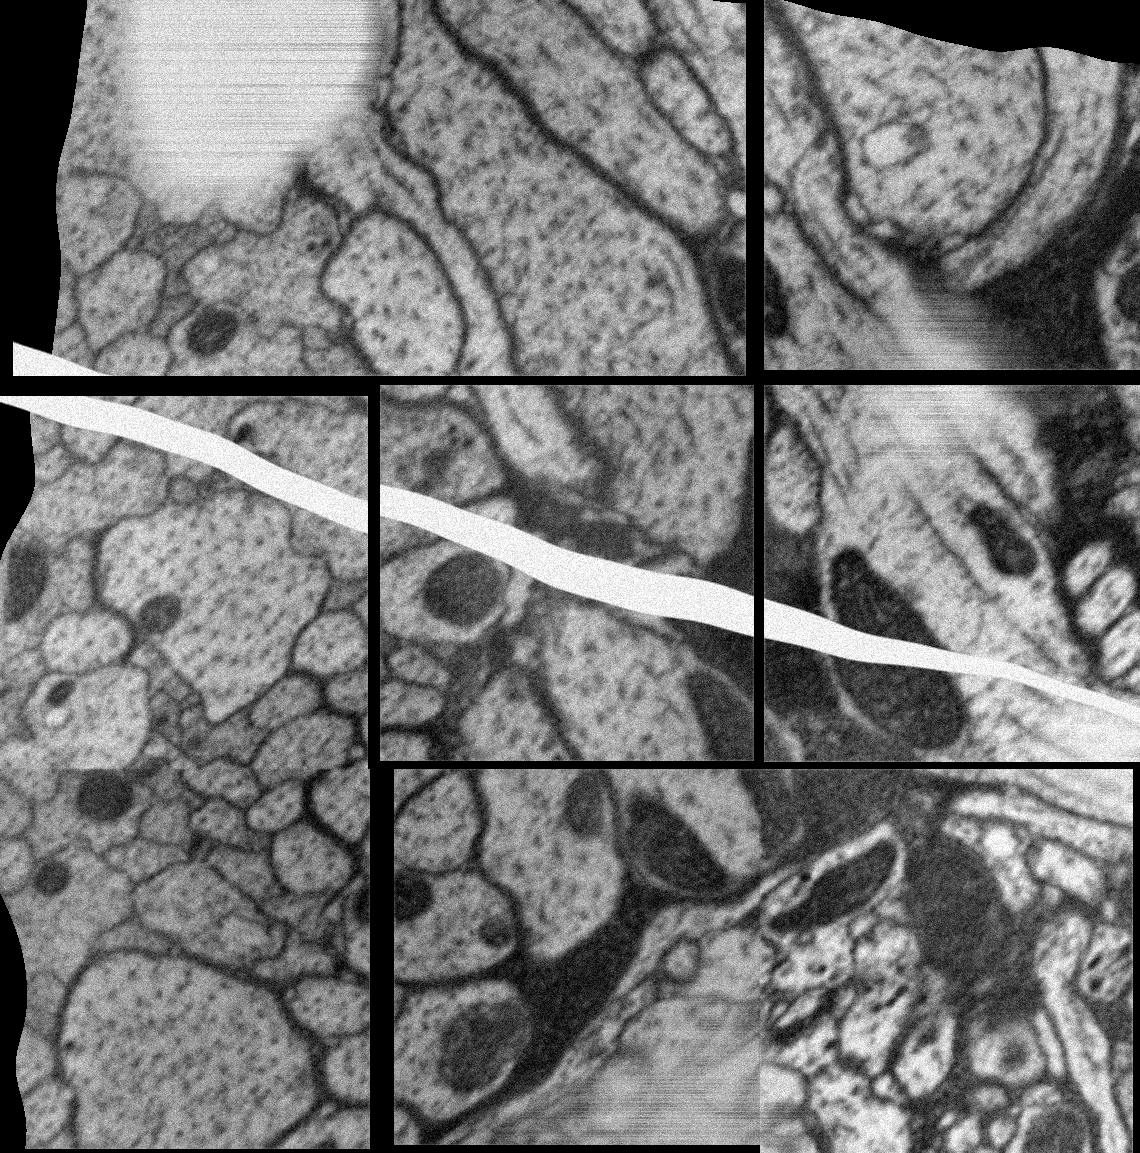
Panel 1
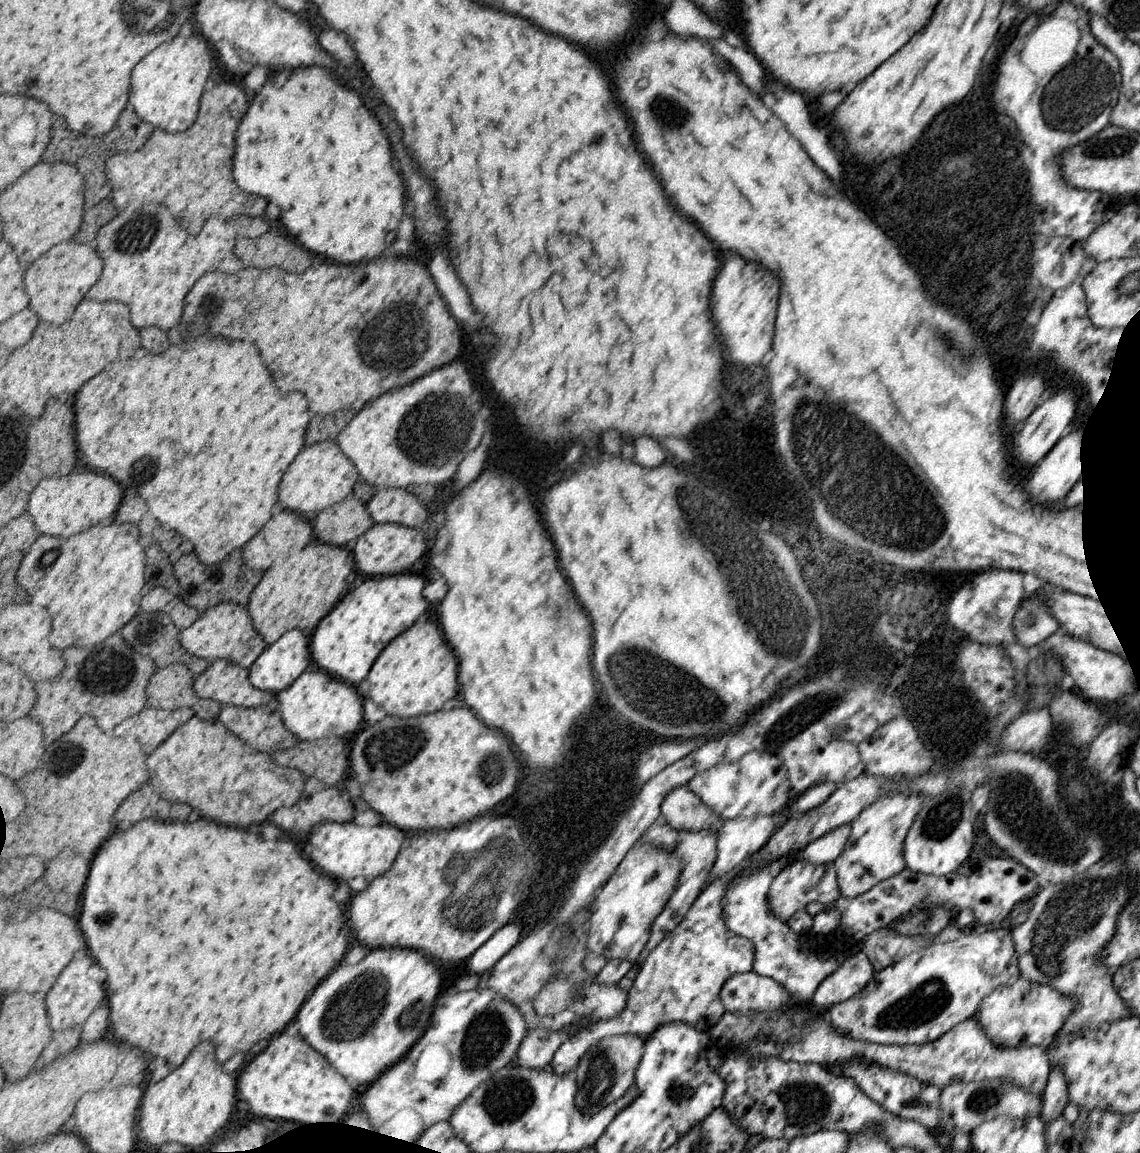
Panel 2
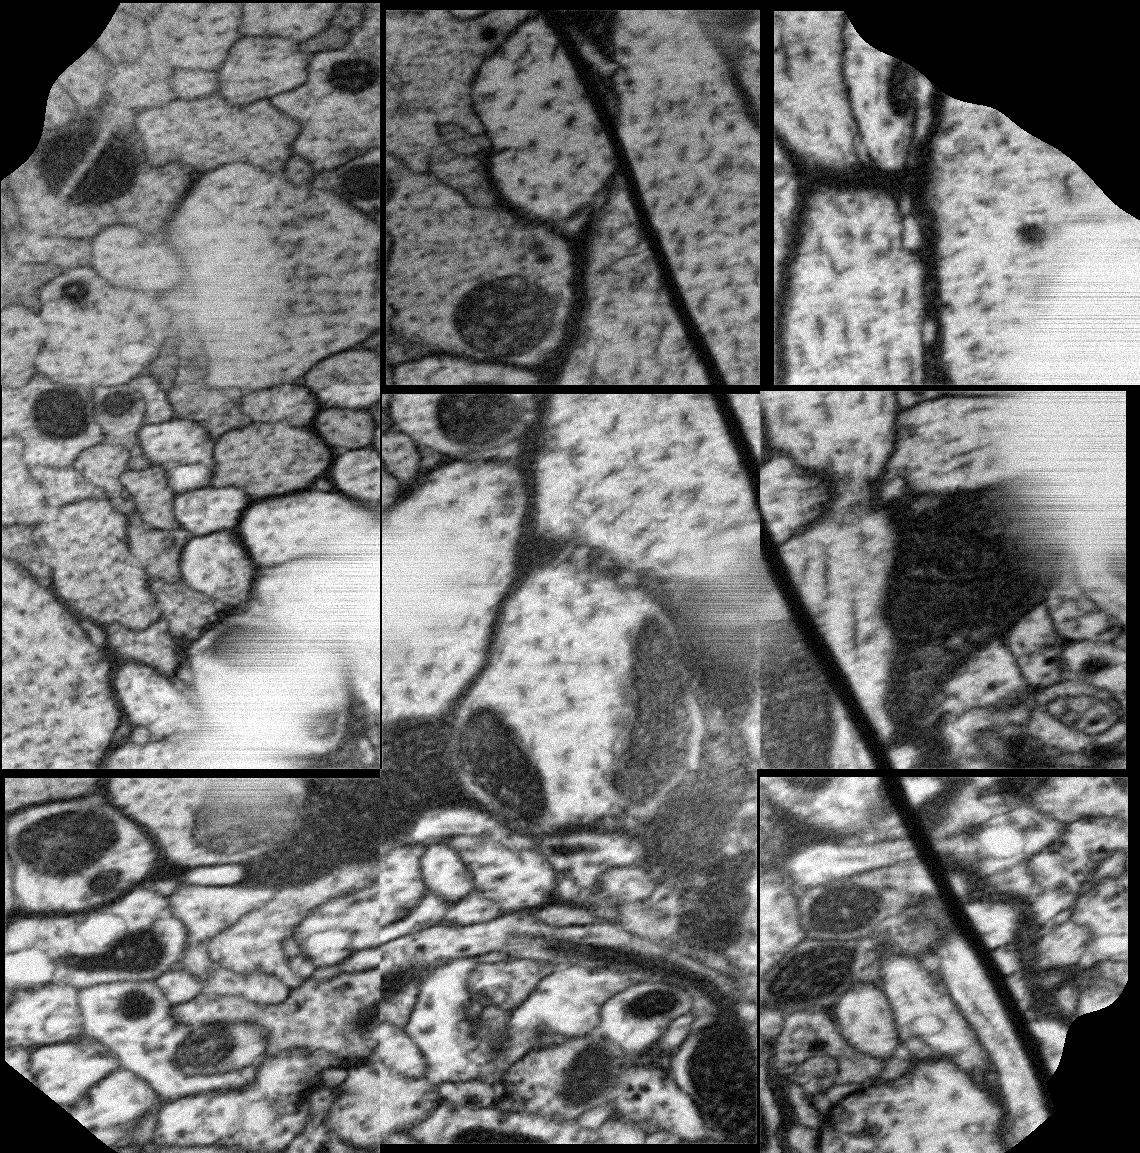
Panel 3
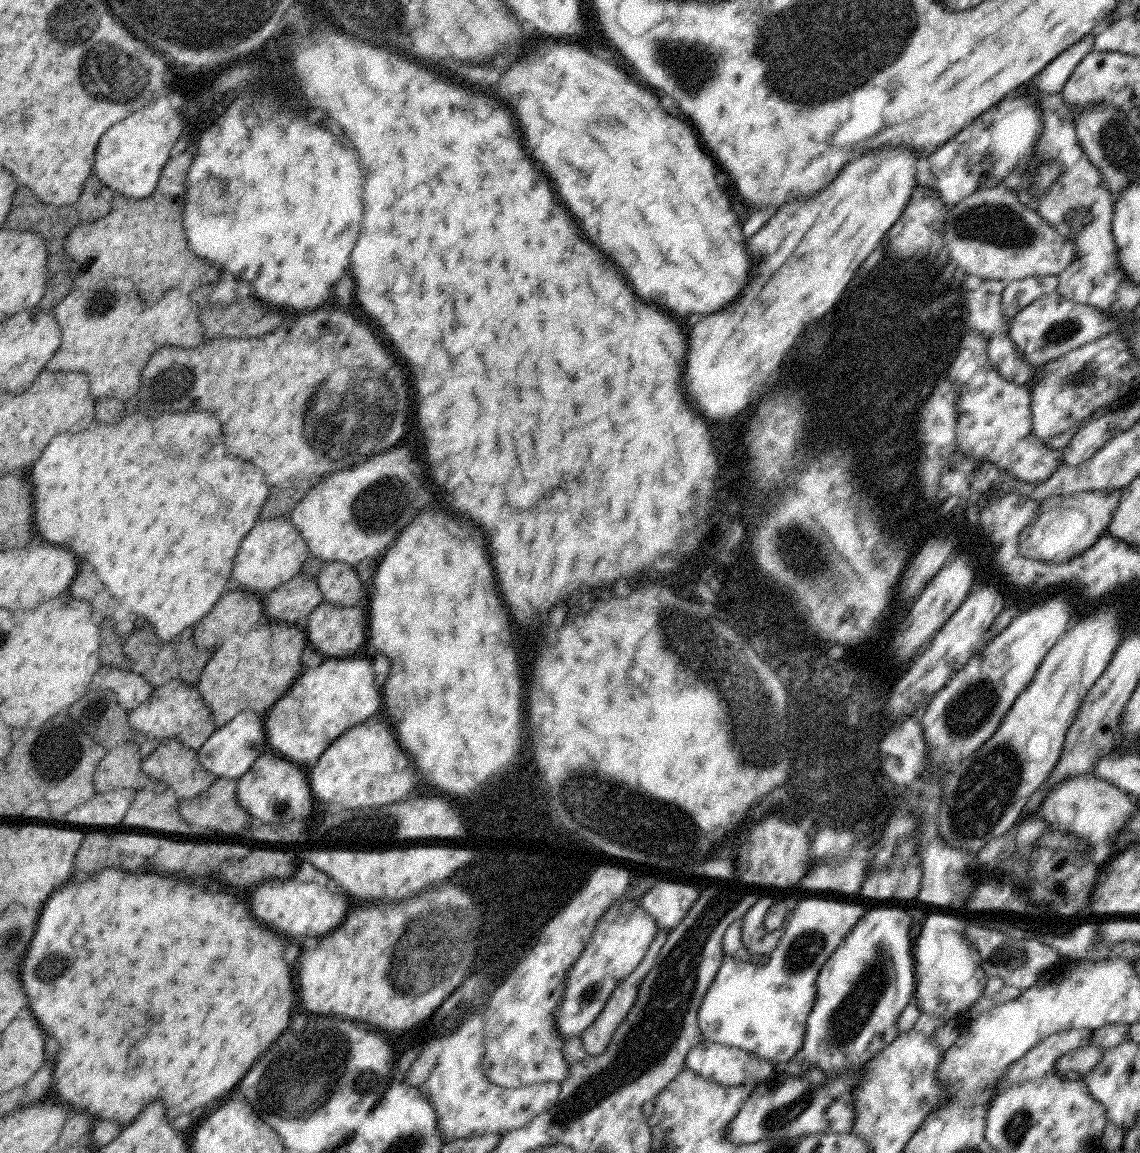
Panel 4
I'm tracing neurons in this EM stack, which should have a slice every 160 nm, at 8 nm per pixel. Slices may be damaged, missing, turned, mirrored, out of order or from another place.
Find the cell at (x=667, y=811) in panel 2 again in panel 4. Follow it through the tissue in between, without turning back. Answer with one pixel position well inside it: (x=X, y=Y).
(x=669, y=903)

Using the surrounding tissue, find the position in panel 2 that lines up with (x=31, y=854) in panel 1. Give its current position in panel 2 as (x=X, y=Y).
(x=37, y=733)

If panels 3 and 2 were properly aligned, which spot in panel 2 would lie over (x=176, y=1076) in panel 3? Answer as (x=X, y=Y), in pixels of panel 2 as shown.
(x=585, y=1133)

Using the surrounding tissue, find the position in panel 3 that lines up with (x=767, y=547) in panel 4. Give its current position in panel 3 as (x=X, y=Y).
(x=762, y=654)

